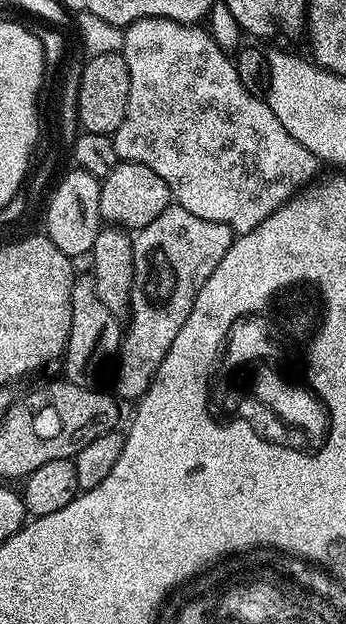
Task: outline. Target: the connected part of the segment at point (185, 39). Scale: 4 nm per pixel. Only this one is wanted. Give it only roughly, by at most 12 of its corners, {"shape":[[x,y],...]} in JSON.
{"shape":[[127,24],[119,161],[251,232],[320,161],[198,24]]}

